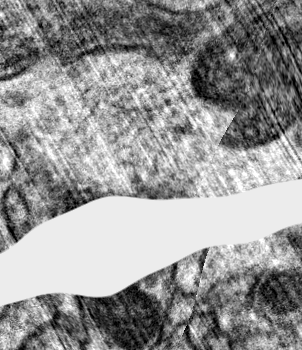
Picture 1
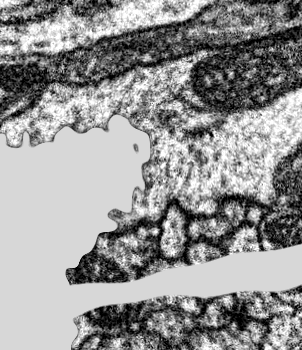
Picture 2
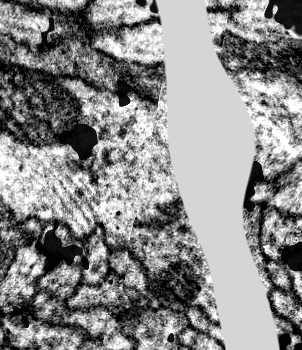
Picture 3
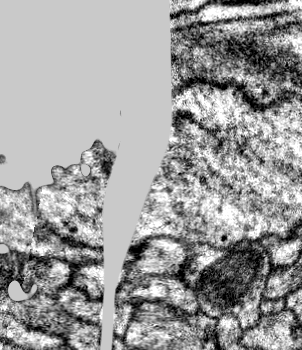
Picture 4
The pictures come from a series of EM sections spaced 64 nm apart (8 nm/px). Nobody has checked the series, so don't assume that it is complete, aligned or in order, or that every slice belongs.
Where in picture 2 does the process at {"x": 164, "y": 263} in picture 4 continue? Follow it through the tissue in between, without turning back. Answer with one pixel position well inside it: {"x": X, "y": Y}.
{"x": 172, "y": 244}

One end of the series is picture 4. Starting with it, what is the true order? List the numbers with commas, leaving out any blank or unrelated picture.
4, 1, 2, 3

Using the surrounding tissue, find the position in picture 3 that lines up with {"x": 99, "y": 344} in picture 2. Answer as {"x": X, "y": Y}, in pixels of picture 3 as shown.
{"x": 187, "y": 322}

